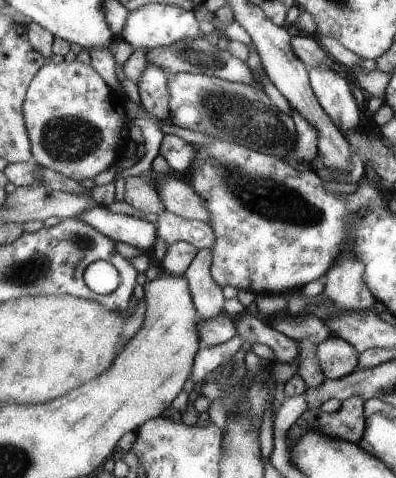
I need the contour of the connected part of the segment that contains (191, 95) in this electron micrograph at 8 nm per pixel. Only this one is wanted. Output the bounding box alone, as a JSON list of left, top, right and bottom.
[169,72,297,168]

